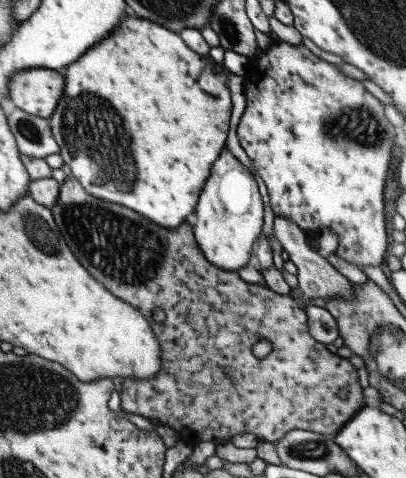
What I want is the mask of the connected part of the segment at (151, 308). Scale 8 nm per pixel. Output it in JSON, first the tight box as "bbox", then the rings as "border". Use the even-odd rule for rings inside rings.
{"bbox":[50,176,370,444],"border":[[[68,176],[62,184],[60,184],[60,196],[58,196],[58,202],[54,202],[54,206],[50,208],[52,210],[52,216],[54,216],[54,222],[56,222],[56,228],[60,228],[60,234],[62,238],[66,240],[68,248],[74,252],[76,260],[82,264],[82,268],[86,268],[108,292],[114,292],[114,296],[118,296],[120,300],[136,306],[142,316],[148,320],[150,328],[156,332],[158,336],[158,342],[160,342],[160,348],[162,348],[162,372],[154,378],[154,380],[148,380],[148,382],[132,382],[132,380],[126,380],[122,382],[122,392],[120,392],[120,406],[122,410],[126,410],[128,414],[136,414],[136,416],[144,416],[148,418],[150,422],[154,424],[160,424],[160,426],[166,426],[170,428],[174,434],[178,434],[178,438],[186,444],[198,444],[198,442],[212,442],[212,444],[222,444],[222,442],[230,442],[234,436],[242,436],[242,434],[252,434],[258,442],[272,442],[272,444],[278,444],[288,432],[294,432],[294,430],[302,430],[302,432],[314,432],[314,434],[320,434],[320,436],[336,436],[342,426],[346,426],[346,422],[354,420],[354,416],[370,404],[370,398],[368,398],[368,392],[364,388],[360,388],[358,384],[358,374],[356,374],[356,368],[336,356],[336,354],[330,354],[326,350],[326,344],[320,344],[316,342],[310,332],[308,332],[308,324],[306,324],[306,312],[304,308],[300,308],[300,304],[290,298],[290,296],[284,296],[284,294],[274,294],[272,290],[268,288],[262,288],[262,286],[256,286],[256,284],[246,284],[238,278],[236,272],[226,272],[226,270],[220,270],[216,266],[212,266],[204,254],[200,252],[196,240],[194,240],[194,234],[192,234],[192,222],[184,222],[180,228],[174,228],[174,230],[164,230],[156,224],[150,224],[146,222],[146,218],[142,216],[136,216],[134,212],[130,212],[130,208],[124,208],[120,204],[112,204],[112,202],[104,202],[104,200],[96,200],[92,198],[90,194],[86,194],[82,190],[82,184],[74,178],[74,176]],[[260,338],[268,338],[272,342],[272,352],[266,356],[266,358],[256,358],[252,354],[252,346],[260,340]],[[194,406],[194,410],[198,410],[198,416],[200,418],[206,418],[206,420],[190,420],[190,408]]]}

